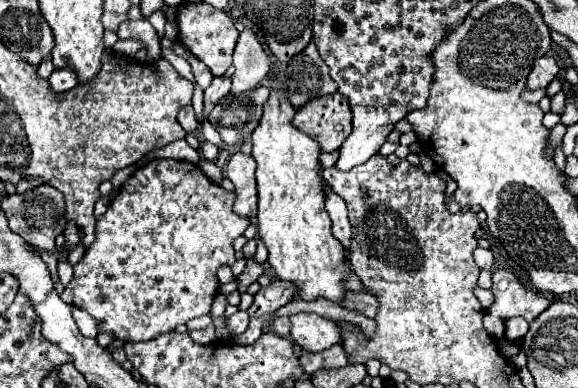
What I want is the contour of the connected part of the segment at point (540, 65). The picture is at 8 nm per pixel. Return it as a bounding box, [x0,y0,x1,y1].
[526,56,558,90]

